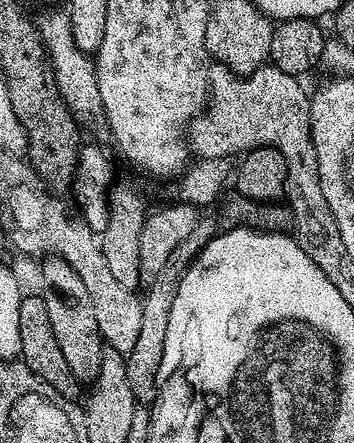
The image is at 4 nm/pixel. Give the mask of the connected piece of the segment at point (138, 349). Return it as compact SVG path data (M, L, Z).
M206 219L199 220L198 226L188 233L188 237L183 242L176 245L171 256L165 261L163 268L149 282L151 283L150 291L147 295L145 293L142 299L143 311L139 338L137 338L129 354L125 356L128 381L132 385L135 400L141 404L151 404L157 395L158 373L160 361L163 360L169 314L172 313L172 301L176 301L179 283L183 279L184 273L197 259L199 252L211 242L215 234L216 228L210 222Z

